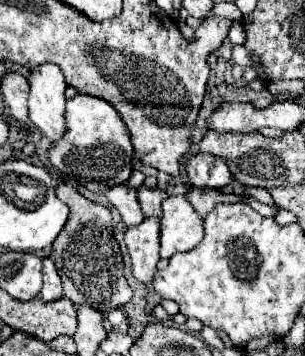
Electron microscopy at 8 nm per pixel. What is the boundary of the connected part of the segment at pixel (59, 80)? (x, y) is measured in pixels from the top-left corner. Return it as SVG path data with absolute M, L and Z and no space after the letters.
M43 64L39 68L35 68L29 74L29 114L31 114L31 122L51 140L51 142L59 142L65 134L65 78L59 66L55 64Z

